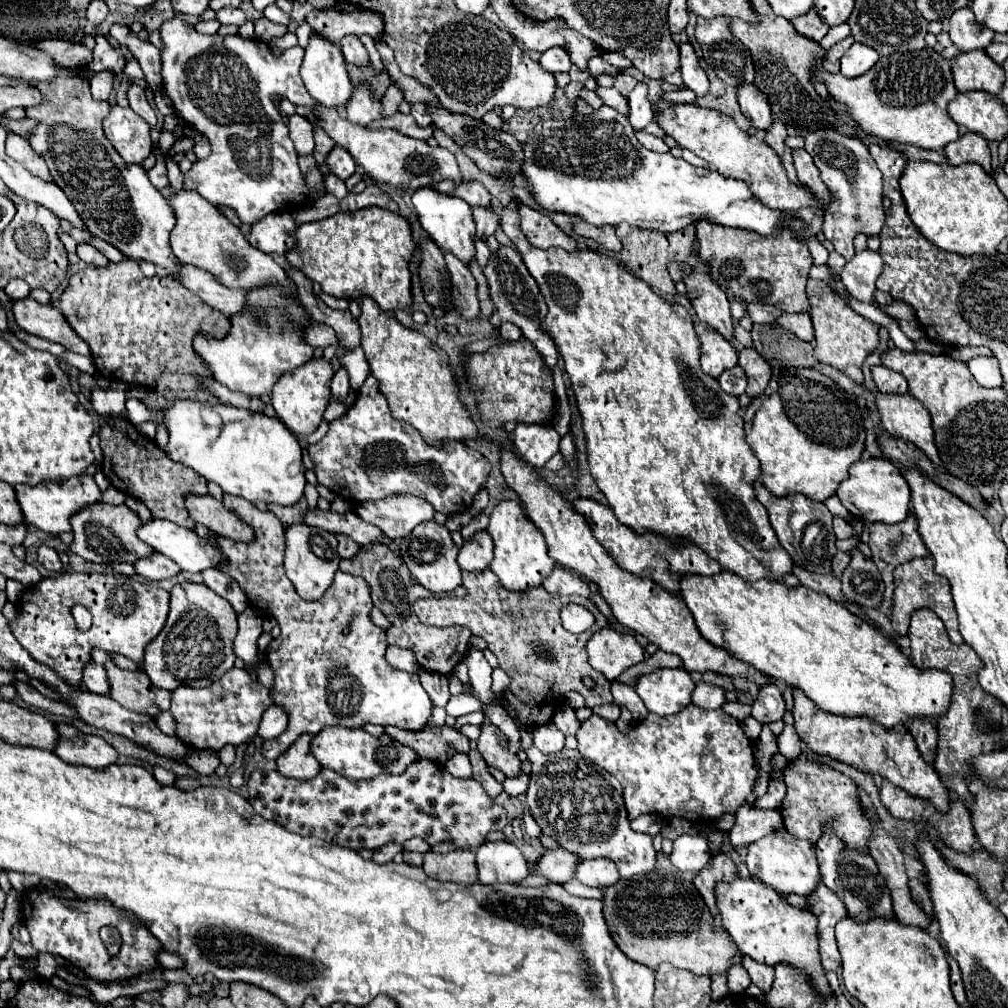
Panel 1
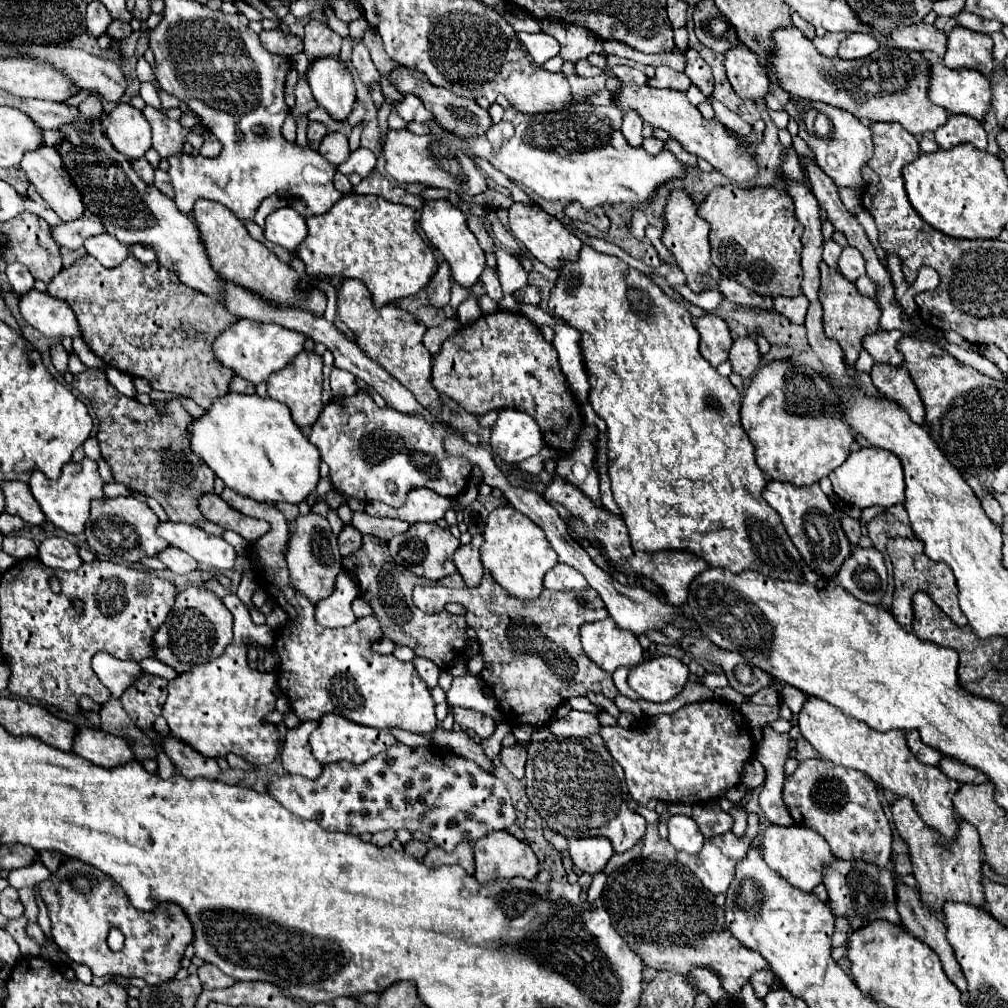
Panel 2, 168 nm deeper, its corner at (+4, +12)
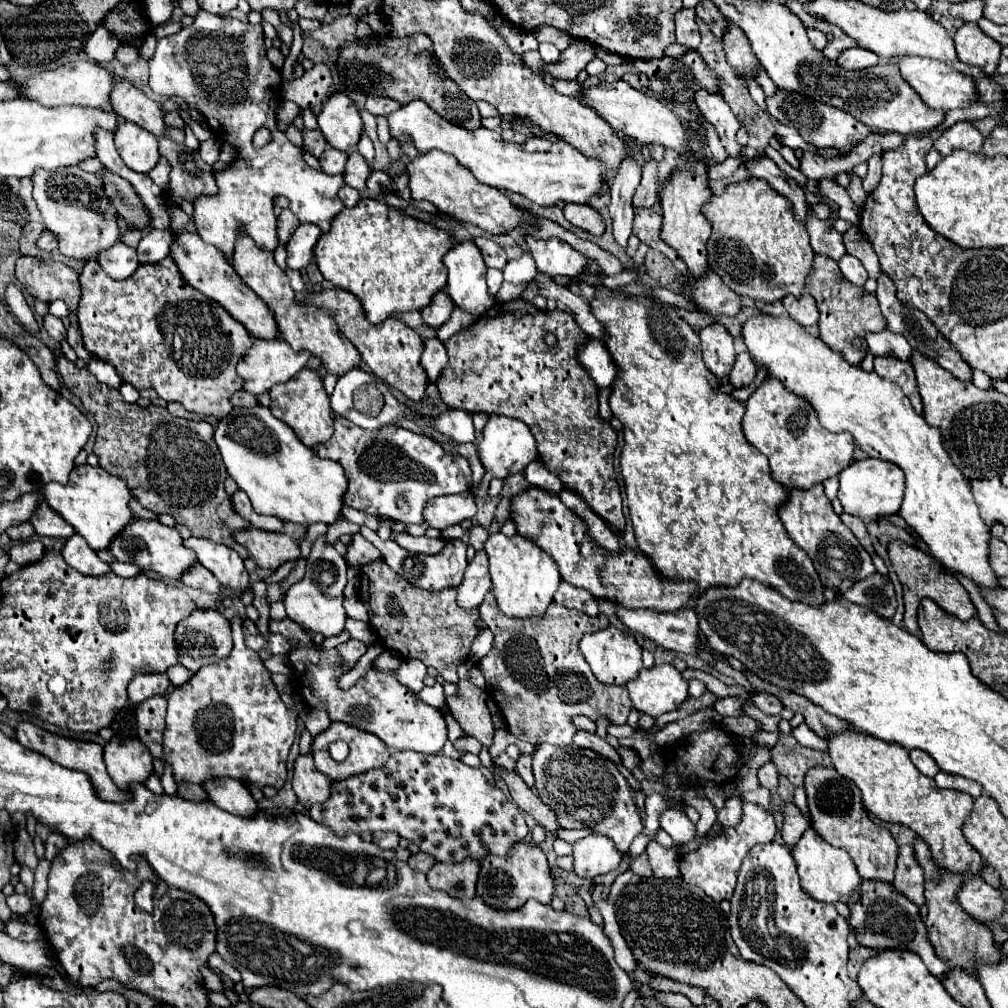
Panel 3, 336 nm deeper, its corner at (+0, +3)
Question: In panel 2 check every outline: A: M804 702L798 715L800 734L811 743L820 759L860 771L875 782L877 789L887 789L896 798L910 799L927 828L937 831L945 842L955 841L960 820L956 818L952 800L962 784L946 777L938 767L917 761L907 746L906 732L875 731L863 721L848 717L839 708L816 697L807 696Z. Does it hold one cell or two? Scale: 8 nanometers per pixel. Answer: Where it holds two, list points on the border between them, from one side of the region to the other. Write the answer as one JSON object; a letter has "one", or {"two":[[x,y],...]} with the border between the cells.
{"A":"one"}

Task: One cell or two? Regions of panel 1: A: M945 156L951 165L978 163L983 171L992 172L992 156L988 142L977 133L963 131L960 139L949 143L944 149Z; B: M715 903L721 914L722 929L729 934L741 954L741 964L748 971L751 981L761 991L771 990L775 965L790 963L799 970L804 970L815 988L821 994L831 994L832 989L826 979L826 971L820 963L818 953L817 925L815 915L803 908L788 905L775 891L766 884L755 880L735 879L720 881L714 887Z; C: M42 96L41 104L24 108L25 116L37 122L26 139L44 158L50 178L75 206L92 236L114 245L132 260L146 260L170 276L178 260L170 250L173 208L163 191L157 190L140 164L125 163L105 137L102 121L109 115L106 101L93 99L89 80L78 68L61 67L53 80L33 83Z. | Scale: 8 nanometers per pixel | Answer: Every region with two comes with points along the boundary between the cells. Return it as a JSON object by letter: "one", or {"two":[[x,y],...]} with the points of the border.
{"A":"one","B":{"two":[[742,954],[748,954],[759,962],[773,966]]},"C":"one"}

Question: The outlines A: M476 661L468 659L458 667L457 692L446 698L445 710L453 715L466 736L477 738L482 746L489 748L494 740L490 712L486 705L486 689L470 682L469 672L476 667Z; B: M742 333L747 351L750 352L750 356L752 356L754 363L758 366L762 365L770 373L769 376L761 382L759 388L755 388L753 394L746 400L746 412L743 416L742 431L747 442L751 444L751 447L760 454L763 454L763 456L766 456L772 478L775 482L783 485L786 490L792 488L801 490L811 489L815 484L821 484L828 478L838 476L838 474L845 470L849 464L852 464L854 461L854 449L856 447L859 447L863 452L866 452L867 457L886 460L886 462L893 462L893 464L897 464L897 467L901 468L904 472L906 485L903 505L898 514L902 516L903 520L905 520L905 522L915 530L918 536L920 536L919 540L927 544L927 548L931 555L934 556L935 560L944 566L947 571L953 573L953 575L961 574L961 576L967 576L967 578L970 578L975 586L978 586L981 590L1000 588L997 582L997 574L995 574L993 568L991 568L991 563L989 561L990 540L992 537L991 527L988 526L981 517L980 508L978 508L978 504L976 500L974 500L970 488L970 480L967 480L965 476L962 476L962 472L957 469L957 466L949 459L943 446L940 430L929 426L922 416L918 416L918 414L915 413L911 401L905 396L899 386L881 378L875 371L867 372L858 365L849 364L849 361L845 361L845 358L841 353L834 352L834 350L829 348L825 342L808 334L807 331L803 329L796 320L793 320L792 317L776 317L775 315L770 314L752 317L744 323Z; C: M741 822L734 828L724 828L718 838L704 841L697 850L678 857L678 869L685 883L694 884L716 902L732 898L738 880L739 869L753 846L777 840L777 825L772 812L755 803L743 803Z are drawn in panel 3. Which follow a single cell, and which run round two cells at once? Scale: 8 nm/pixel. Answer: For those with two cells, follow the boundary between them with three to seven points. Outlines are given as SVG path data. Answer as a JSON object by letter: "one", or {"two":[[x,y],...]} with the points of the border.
{"A":"one","B":{"two":[[769,374],[804,397],[823,426],[834,432],[846,431],[856,446]]},"C":"one"}

